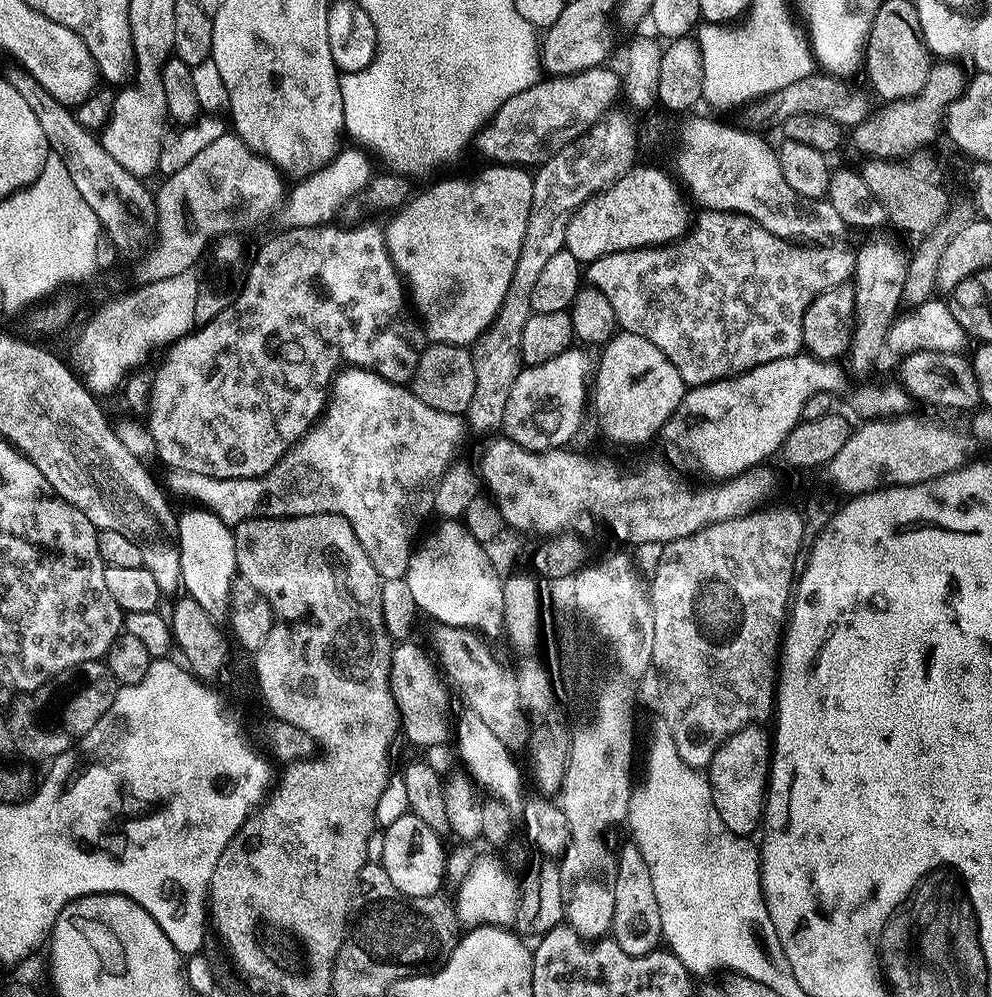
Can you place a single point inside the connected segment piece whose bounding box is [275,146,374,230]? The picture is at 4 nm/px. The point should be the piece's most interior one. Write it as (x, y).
(316, 200)

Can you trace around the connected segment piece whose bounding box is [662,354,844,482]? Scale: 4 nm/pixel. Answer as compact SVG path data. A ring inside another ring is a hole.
M797 354L754 366L747 374L730 376L727 380L719 380L713 384L689 387L682 402L664 425L663 435L666 434L674 443L681 444L710 475L717 476L717 481L738 476L748 468L767 461L767 456L772 456L775 452L777 455L781 451L784 439L801 419L802 406L806 406L806 398L810 398L810 394L839 394L843 390L844 372L840 366L831 360L817 360L811 354Z

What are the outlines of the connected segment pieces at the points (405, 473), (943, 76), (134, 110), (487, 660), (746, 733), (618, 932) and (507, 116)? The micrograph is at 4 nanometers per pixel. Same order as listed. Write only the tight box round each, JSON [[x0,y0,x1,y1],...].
[[166,366,464,581],[851,62,966,161],[102,84,167,178],[432,624,530,750],[706,727,770,837],[610,842,662,957],[476,66,621,166]]

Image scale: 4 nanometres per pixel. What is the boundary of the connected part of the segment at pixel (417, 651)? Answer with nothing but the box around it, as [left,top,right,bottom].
[390,642,454,748]

